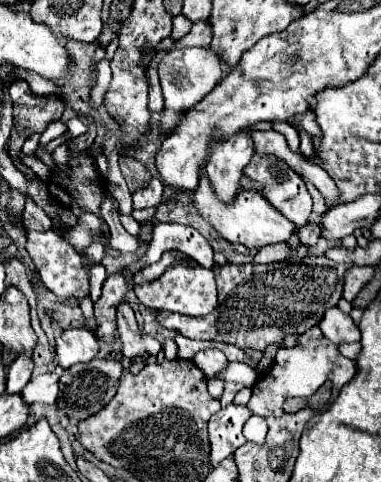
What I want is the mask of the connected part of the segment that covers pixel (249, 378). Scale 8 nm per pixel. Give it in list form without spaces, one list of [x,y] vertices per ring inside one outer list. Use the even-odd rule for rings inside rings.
[[[228,363],[228,367],[218,375],[220,379],[226,379],[226,381],[234,381],[234,383],[242,383],[244,387],[252,387],[254,381],[258,379],[258,373],[248,367],[246,363]]]

